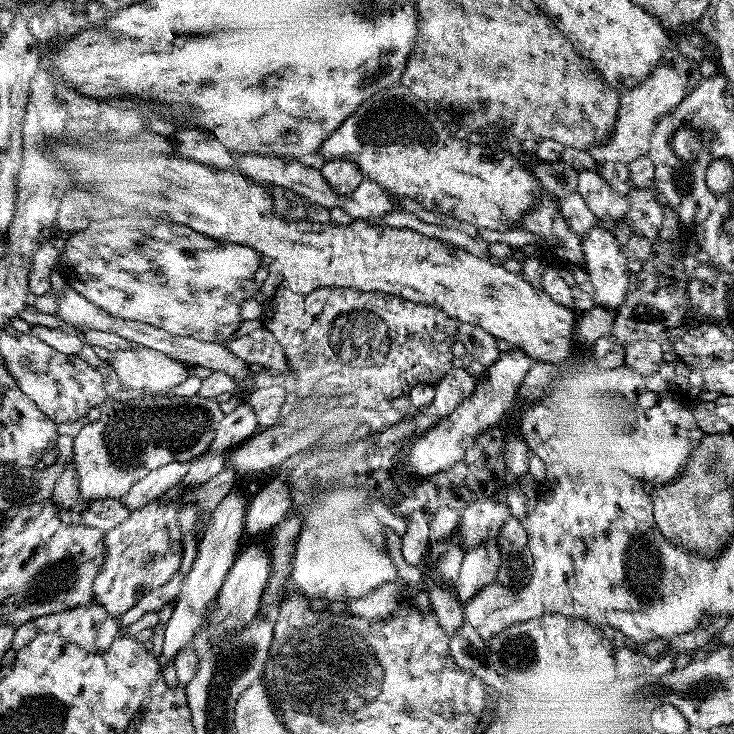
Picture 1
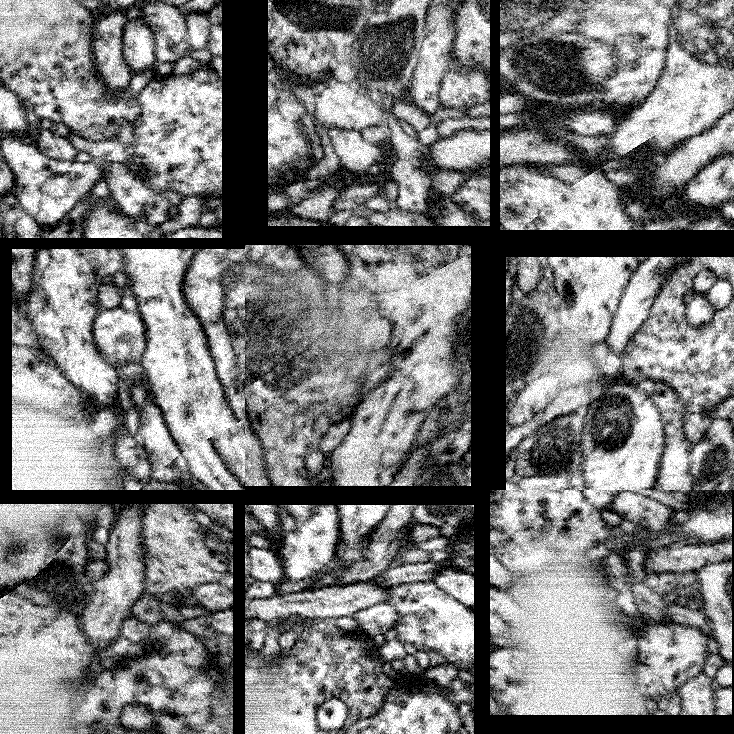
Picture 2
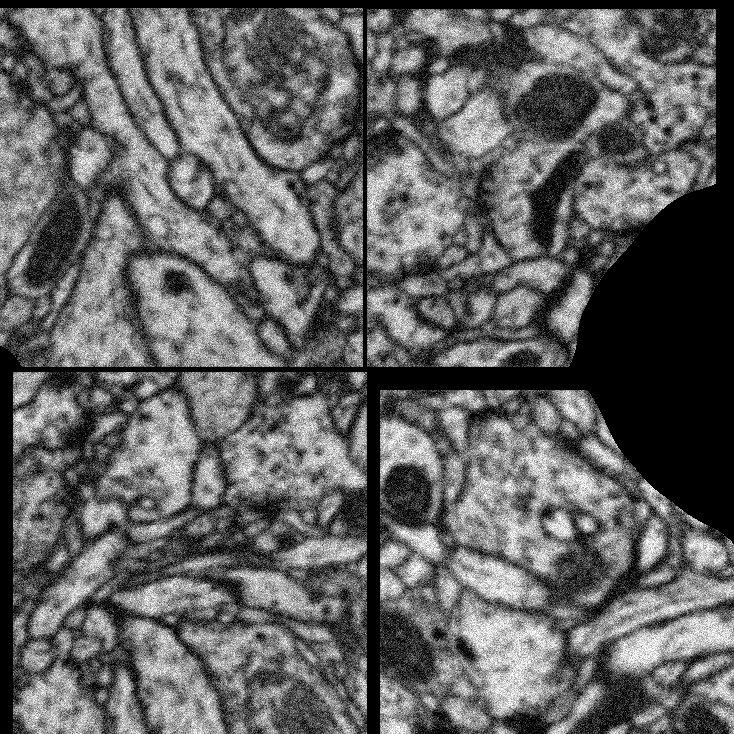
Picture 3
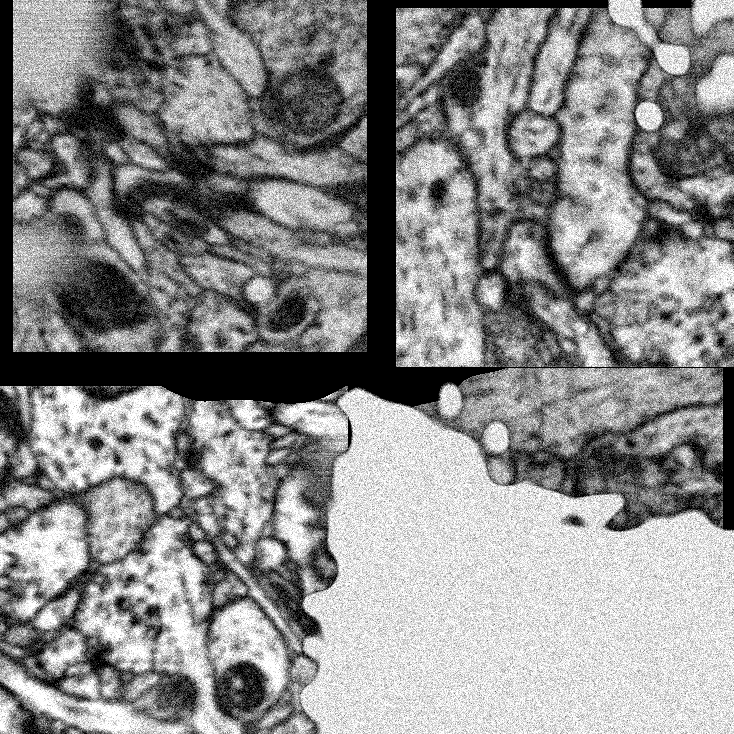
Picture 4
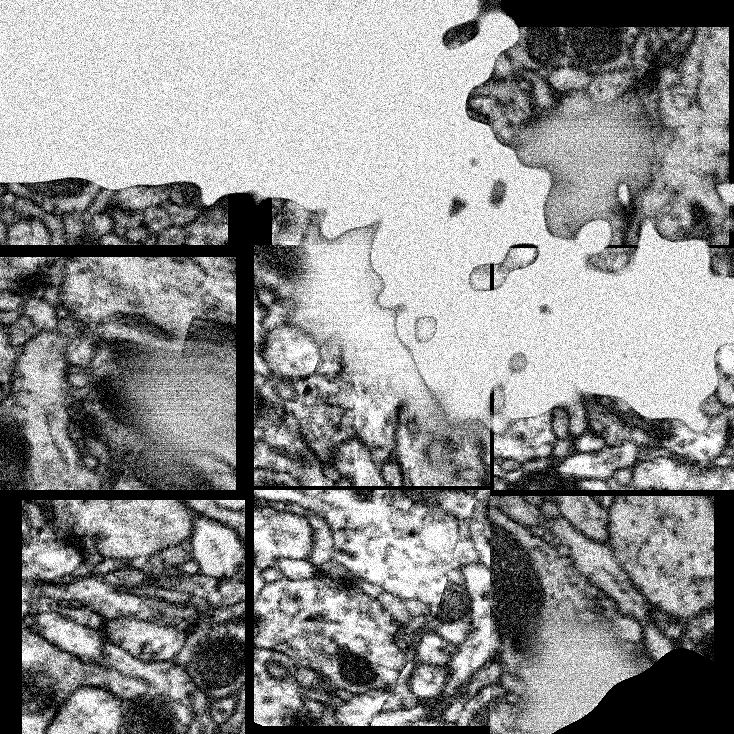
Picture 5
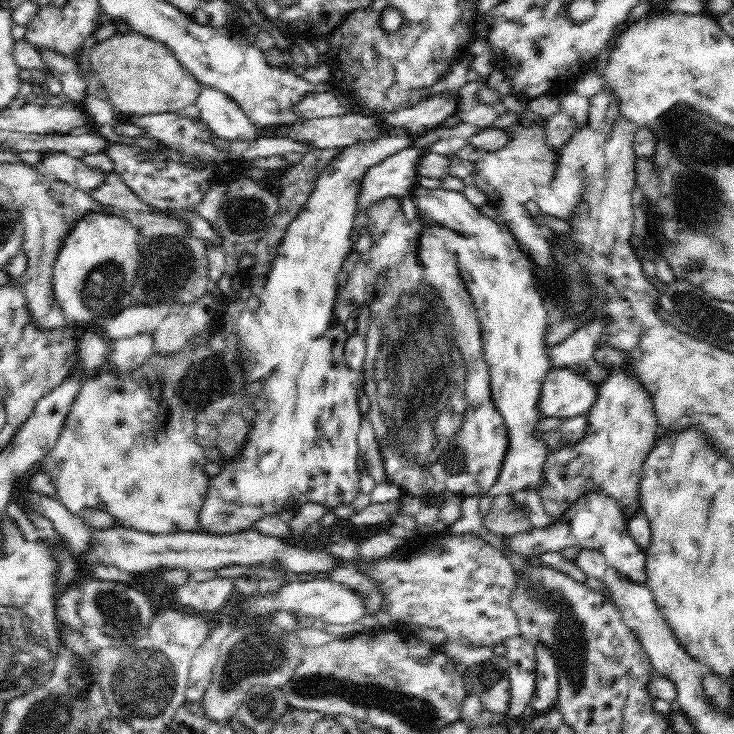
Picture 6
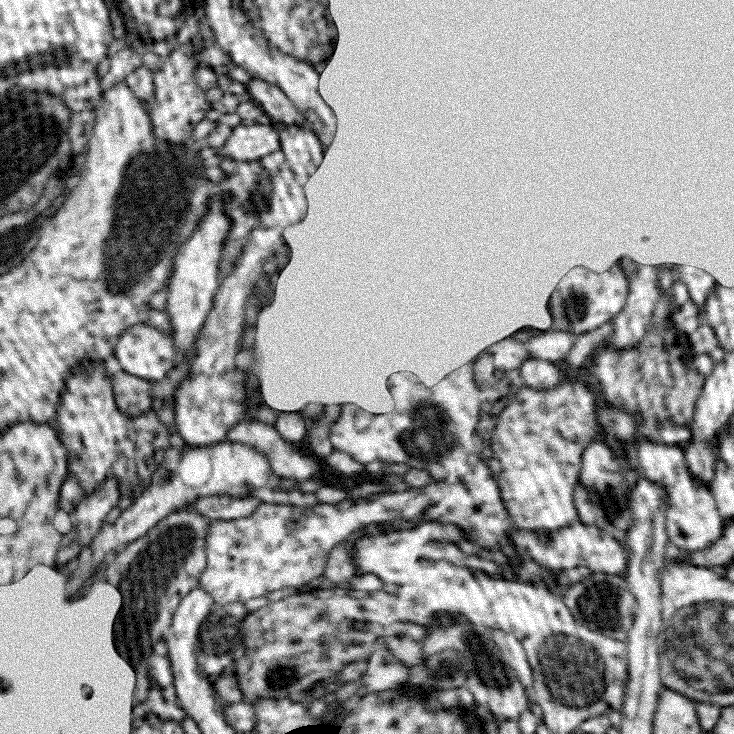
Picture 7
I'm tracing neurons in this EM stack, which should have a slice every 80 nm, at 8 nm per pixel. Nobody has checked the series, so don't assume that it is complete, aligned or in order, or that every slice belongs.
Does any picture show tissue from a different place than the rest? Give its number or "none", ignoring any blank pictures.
none

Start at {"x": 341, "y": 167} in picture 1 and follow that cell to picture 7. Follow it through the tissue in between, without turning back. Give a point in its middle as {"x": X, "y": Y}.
{"x": 142, "y": 352}

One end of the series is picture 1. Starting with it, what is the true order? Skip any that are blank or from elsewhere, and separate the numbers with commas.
1, 4, 3, 2, 6, 5, 7

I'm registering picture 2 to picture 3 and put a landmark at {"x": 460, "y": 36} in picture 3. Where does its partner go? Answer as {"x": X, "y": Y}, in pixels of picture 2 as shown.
{"x": 409, "y": 166}

